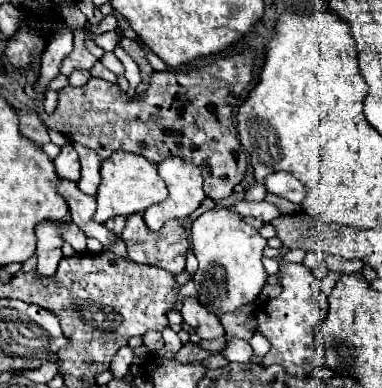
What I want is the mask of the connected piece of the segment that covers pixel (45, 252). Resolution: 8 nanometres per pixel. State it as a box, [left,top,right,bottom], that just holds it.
[36,224,62,278]

